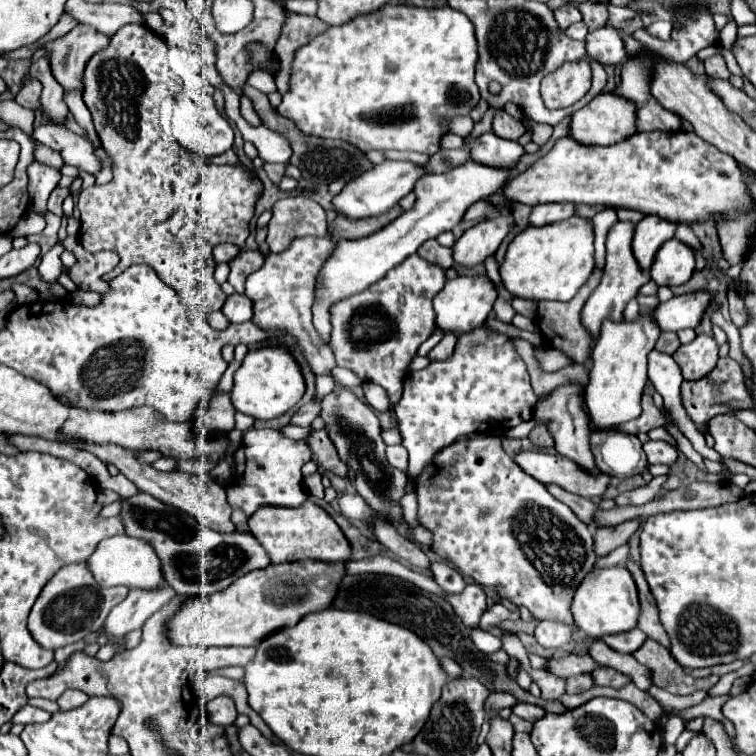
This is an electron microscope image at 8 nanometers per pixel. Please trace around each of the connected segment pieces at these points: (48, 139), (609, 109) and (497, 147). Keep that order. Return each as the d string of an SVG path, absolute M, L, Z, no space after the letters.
M51 122L43 124L43 126L35 128L35 138L39 142L51 146L53 150L59 150L65 164L71 164L71 166L91 172L91 174L95 174L99 170L99 160L93 154L93 146L85 138L67 130L65 126L51 124Z
M615 94L595 96L585 108L577 110L571 116L571 124L569 124L569 138L585 146L605 146L605 144L621 142L631 134L635 134L635 106L633 102L619 98Z
M493 132L483 134L471 144L471 158L475 162L501 170L513 170L523 154L525 150L519 142L499 138Z

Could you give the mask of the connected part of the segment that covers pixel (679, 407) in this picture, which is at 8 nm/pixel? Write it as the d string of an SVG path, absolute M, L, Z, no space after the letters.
M651 350L649 352L649 380L653 382L655 390L663 396L665 400L665 408L669 410L673 422L677 424L677 428L685 434L685 438L693 444L693 448L703 456L709 458L713 462L725 462L721 460L721 456L709 448L705 444L703 434L697 430L697 426L693 426L691 418L687 416L683 402L681 402L681 384L683 384L683 374L677 366L677 362L673 360L673 356L659 352L659 350Z

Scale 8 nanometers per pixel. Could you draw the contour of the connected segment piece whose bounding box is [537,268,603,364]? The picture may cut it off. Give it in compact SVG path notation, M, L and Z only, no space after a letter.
M593 270L591 276L587 278L587 282L579 288L579 292L573 296L573 300L569 302L547 302L547 300L541 300L539 302L539 310L537 310L537 324L539 324L539 330L541 334L545 336L547 344L559 352L563 352L573 364L583 364L589 360L589 354L591 354L591 348L593 348L593 338L587 334L587 330L583 330L581 326L581 308L585 306L587 298L591 296L591 292L599 286L601 282L601 276L603 276L603 270Z

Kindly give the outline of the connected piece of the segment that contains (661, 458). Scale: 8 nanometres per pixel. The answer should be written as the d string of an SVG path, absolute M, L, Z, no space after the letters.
M649 440L647 444L643 444L643 450L647 454L649 464L673 464L677 458L677 450L663 440Z

